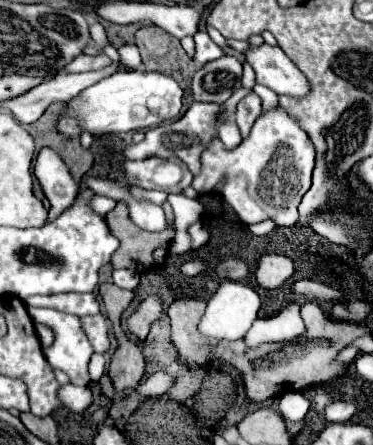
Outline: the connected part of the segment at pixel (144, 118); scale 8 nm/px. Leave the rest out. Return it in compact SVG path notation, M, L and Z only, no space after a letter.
M119 72L113 74L91 88L85 94L79 94L77 100L67 104L65 118L59 122L59 132L67 138L79 136L81 130L91 132L93 136L103 136L111 132L129 132L129 130L147 130L155 128L167 120L173 120L181 112L183 88L175 78L163 72Z

